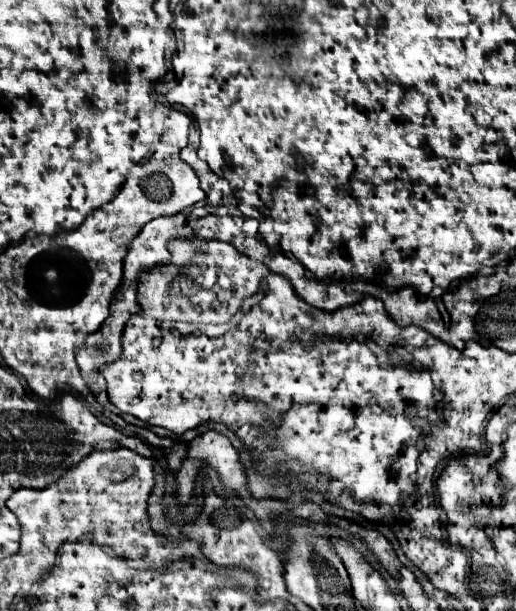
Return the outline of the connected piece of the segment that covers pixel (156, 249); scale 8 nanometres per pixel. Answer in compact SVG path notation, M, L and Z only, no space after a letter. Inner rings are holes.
M159 217L149 221L141 233L129 243L129 251L123 259L123 275L137 275L139 267L137 257L141 257L143 265L157 265L159 261L169 259L167 241L171 237L171 217Z

